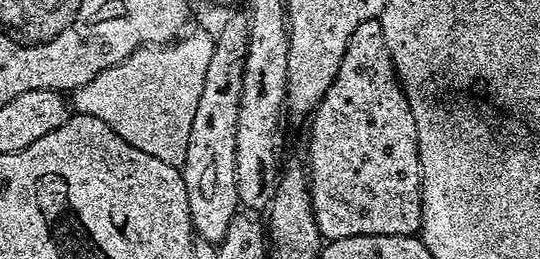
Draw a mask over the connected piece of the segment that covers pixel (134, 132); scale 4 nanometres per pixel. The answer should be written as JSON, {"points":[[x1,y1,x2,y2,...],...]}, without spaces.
{"points":[[210,33,190,34,162,46,141,46,116,66,105,68,105,72,93,76,89,84,81,84,69,98,74,113,105,120,105,124,109,124,121,140,133,144,133,148,141,148,141,152,149,152,149,156,157,156,157,160,165,160,165,164,170,166,182,167,185,148,189,148,193,112,197,112,197,100,205,84,205,68,215,47,214,37]]}

